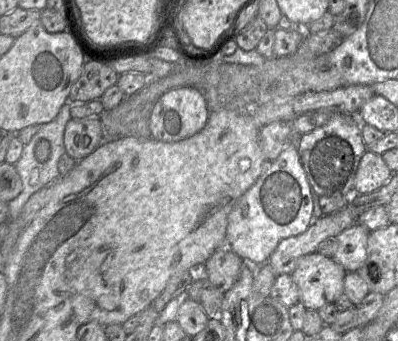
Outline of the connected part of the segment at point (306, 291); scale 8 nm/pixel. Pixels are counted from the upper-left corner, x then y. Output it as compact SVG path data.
M318 252L303 256L291 274L299 290L299 302L307 310L319 310L344 293L347 271L333 258Z

